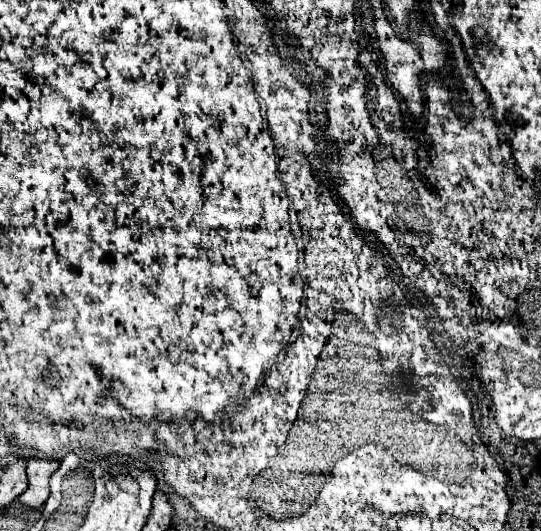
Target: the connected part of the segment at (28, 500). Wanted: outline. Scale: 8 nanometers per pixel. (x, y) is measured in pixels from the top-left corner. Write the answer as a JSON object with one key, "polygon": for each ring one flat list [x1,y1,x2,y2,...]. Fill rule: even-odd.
{"polygon":[[29,458,27,460,27,476,29,476,29,488,19,496,19,502,29,508,39,508,49,498,49,478,53,470,57,470,59,462,55,458,47,460,51,466,51,472,41,472,41,458]]}

